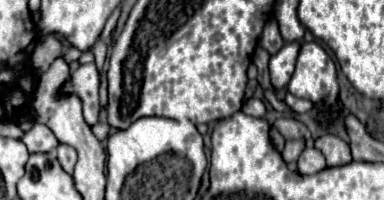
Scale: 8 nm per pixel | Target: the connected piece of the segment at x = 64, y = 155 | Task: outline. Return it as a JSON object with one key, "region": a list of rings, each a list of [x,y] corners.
{"region":[[[58,144],[56,150],[58,150],[58,162],[60,162],[60,166],[68,174],[72,174],[74,164],[76,164],[76,150],[72,146],[68,146],[68,144]]]}

